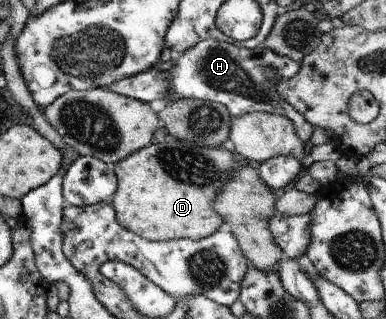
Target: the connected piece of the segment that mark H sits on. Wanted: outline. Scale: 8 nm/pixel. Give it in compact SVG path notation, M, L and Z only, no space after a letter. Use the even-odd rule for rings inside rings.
M212 36L205 40L200 40L181 54L175 54L174 58L177 61L175 61L172 69L169 70L168 95L164 99L161 99L161 105L177 102L184 98L198 98L225 105L225 108L229 111L233 119L241 118L254 112L281 115L293 123L302 143L309 146L315 127L309 121L306 121L305 117L299 111L296 111L280 97L280 94L274 89L274 74L270 74L270 79L267 80L262 72L262 68L269 65L275 67L282 78L293 78L299 72L299 62L295 62L289 57L275 54L273 51L267 49L267 47L264 47L263 44L255 48L242 48L241 46L237 46L233 41L219 42Z

